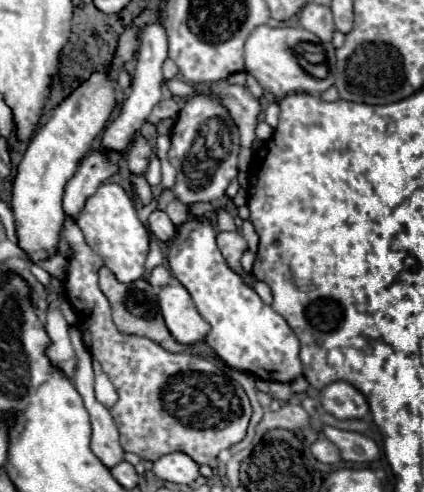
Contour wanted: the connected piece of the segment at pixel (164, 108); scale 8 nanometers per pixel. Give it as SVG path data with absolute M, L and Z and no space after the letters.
M163 99L163 101L159 101L155 107L153 107L153 111L151 111L151 115L147 117L147 121L149 123L159 123L159 121L163 121L163 119L169 119L169 117L177 117L177 113L179 113L179 105L175 103L175 99Z

